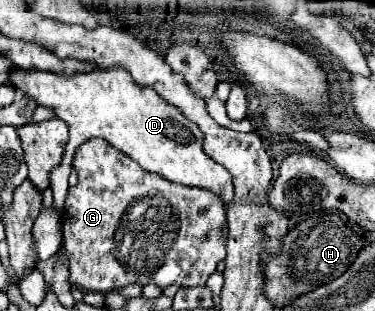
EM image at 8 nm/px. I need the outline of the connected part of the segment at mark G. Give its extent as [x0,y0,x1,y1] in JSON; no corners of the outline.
[63,138,225,294]

